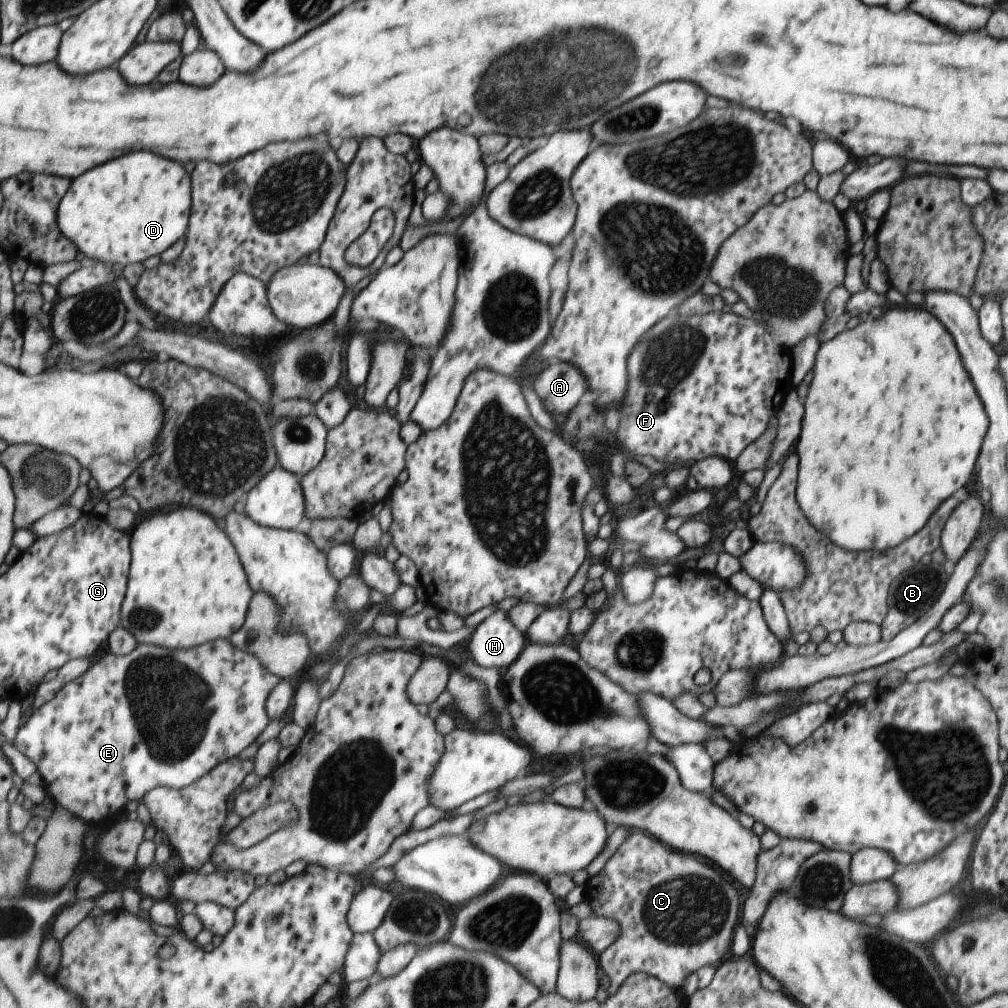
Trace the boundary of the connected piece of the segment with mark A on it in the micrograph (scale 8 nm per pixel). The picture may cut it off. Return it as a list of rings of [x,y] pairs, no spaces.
[[[559,362],[543,368],[537,374],[533,382],[533,391],[541,400],[545,412],[569,414],[581,398],[581,394],[585,392],[585,382],[573,366]]]

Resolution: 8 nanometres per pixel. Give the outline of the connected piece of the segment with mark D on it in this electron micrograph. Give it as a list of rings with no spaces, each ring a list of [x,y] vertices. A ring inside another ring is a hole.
[[[133,152],[115,158],[91,172],[73,180],[59,208],[59,227],[61,233],[69,238],[90,263],[104,263],[109,266],[123,267],[142,263],[151,256],[162,255],[174,247],[188,234],[194,205],[192,178],[183,164],[167,160],[153,152]]]

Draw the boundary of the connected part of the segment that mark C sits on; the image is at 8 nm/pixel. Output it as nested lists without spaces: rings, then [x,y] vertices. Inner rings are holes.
[[[633,832],[613,852],[599,873],[593,877],[581,878],[580,881],[585,888],[584,900],[591,910],[591,916],[609,918],[618,925],[618,938],[597,954],[599,965],[610,981],[609,994],[617,991],[635,973],[653,976],[672,989],[677,989],[687,974],[705,964],[717,964],[729,950],[739,912],[737,888],[727,878],[723,886],[723,874],[717,868],[707,866],[691,854],[671,849],[655,837]]]

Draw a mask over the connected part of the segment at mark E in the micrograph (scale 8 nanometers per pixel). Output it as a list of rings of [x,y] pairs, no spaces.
[[[218,639],[209,644],[203,644],[201,648],[191,648],[181,650],[181,652],[143,643],[133,654],[126,656],[116,656],[114,653],[106,651],[93,662],[86,674],[67,684],[56,698],[43,704],[40,708],[34,708],[30,719],[18,730],[14,740],[15,747],[39,770],[44,780],[46,796],[49,796],[57,806],[69,810],[85,823],[98,826],[111,814],[119,815],[125,810],[128,802],[138,803],[139,800],[145,800],[146,795],[154,791],[155,788],[170,787],[182,790],[191,787],[195,782],[214,771],[219,764],[235,759],[239,752],[243,752],[251,744],[262,740],[266,729],[272,722],[266,705],[270,700],[271,692],[274,692],[280,683],[282,683],[282,678],[279,674],[271,673],[256,655],[236,648],[229,639]]]

